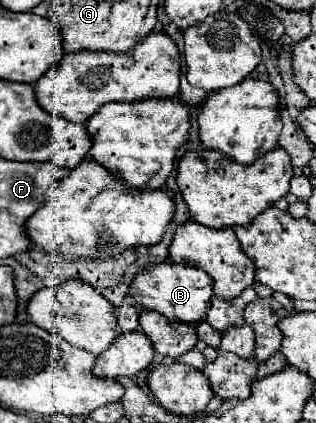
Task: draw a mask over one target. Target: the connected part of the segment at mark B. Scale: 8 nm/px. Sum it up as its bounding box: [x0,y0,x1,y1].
[129,261,213,323]

